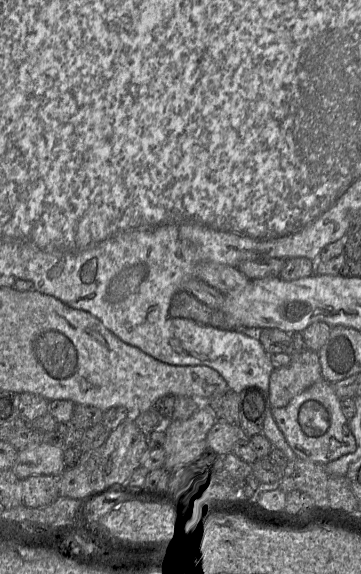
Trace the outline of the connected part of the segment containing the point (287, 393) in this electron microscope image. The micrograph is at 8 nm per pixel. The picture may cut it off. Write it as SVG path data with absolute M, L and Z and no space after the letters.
M308 350L291 354L291 362L275 368L269 380L271 408L286 406L292 398L322 379L318 352Z

